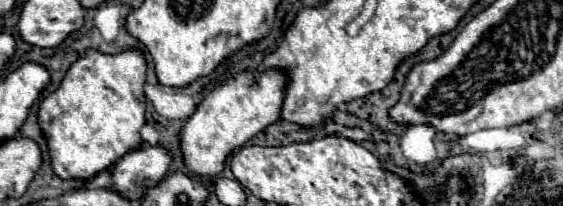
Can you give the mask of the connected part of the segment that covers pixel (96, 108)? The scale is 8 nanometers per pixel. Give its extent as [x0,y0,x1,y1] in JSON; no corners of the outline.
[38,50,146,178]

